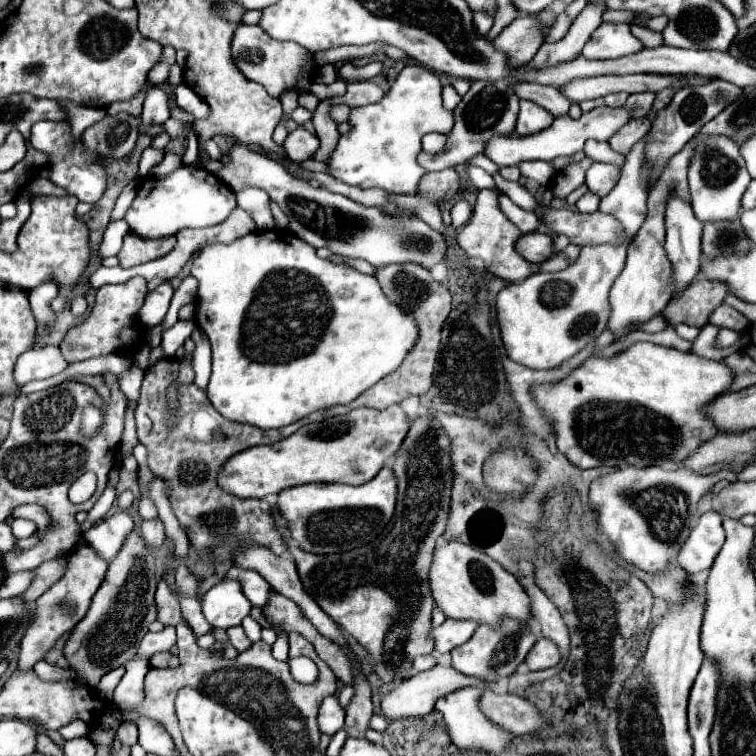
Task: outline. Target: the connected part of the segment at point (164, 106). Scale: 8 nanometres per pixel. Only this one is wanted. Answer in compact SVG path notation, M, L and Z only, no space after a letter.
M155 86L147 92L143 112L141 112L141 122L143 124L163 124L169 118L169 102L161 86Z

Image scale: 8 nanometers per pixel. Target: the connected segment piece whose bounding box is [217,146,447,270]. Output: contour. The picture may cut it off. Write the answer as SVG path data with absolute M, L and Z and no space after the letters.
M233 146L231 164L223 166L217 174L231 190L245 186L261 188L289 218L289 232L309 242L313 248L327 248L343 258L361 258L375 268L387 264L413 262L431 270L443 260L447 242L431 226L417 216L393 216L385 214L377 206L363 206L347 196L329 192L325 188L313 188L307 180L293 178L281 164L269 160L263 154L255 154L243 146Z

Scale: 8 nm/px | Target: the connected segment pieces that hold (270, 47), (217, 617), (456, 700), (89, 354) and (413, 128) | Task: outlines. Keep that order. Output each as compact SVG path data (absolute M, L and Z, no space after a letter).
M241 24L231 42L231 54L245 78L251 78L253 82L261 84L269 96L279 98L283 90L289 90L289 80L291 88L295 86L295 78L299 72L311 72L313 70L313 60L307 56L307 50L297 46L295 42L277 42L269 38L259 26L245 26Z
M221 578L201 600L203 616L213 628L239 626L245 616L249 616L251 602L245 598L237 580Z
M469 686L469 688L461 688L455 690L453 694L439 698L435 708L439 708L439 712L443 714L443 722L447 728L447 734L451 738L451 742L461 750L461 752L487 752L487 754L501 754L509 748L509 742L513 742L513 736L503 730L501 726L497 726L493 720L485 718L483 710L479 710L479 700L481 700L483 690Z
M135 276L123 284L101 286L97 290L91 314L77 326L69 328L63 342L59 344L63 358L67 362L81 362L87 358L109 356L113 352L135 350L141 342L141 330L135 322L137 322L137 314L143 306L145 294L147 294L147 280L141 276Z
M409 64L401 70L401 74L397 76L391 90L381 102L353 108L349 124L351 130L345 136L341 136L337 148L327 160L329 176L359 188L383 188L393 194L415 194L421 178L427 174L427 170L421 170L417 162L417 154L421 152L421 136L427 132L449 132L453 128L453 112L447 112L441 104L439 76L425 66Z

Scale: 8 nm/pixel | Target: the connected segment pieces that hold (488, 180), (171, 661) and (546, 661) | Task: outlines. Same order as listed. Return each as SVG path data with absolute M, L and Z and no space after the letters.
M469 166L467 168L467 174L469 174L469 180L473 182L473 186L477 190L497 190L495 182L493 182L493 176L489 176L483 168L477 168L477 166Z
M160 652L150 659L150 665L153 668L175 668L179 666L178 656L172 655L170 652Z
M539 638L537 644L531 648L531 652L525 658L525 664L529 666L529 670L543 670L543 668L551 668L561 660L561 654L557 650L557 646L547 640L547 638Z

